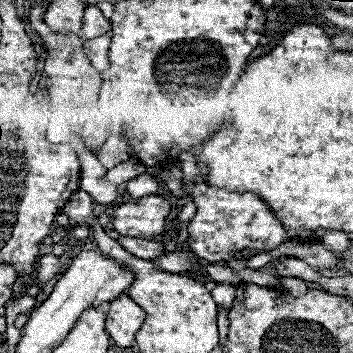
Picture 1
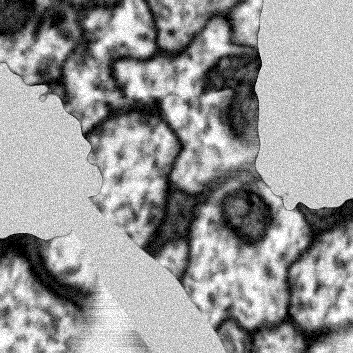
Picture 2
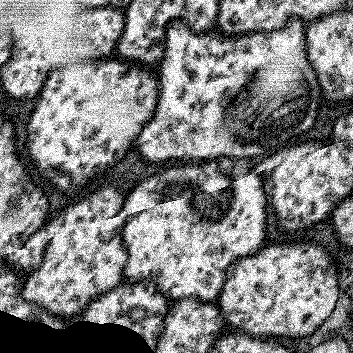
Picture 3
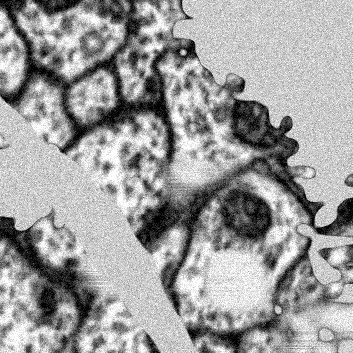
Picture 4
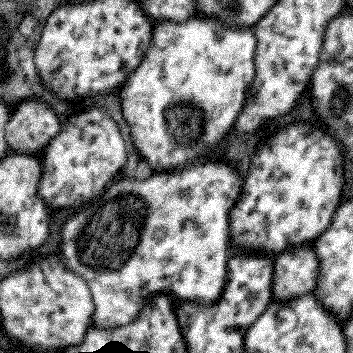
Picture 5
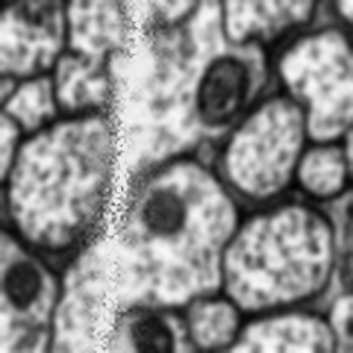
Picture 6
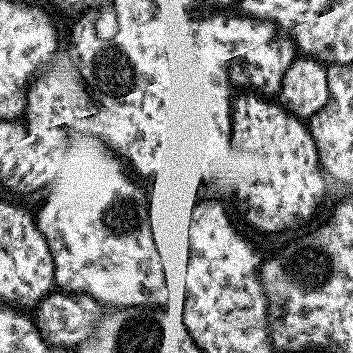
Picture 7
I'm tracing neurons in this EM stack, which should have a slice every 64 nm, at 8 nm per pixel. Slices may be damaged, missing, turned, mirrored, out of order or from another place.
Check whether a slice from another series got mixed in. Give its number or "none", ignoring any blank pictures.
1

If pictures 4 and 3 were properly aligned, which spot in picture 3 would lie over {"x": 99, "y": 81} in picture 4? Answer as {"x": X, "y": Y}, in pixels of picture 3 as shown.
{"x": 112, "y": 16}

